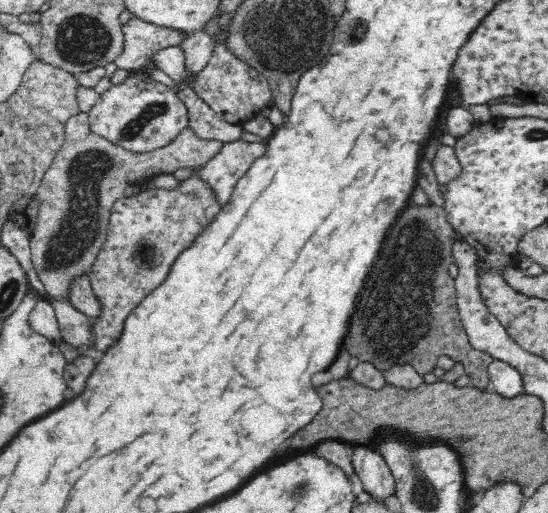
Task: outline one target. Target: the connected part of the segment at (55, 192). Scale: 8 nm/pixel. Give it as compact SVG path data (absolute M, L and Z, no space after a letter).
M80 111L72 116L64 126L64 139L55 153L49 168L41 177L37 190L42 199L42 210L39 212L37 228L31 234L31 258L39 279L43 281L45 289L56 299L66 300L70 280L79 273L89 273L99 251L106 239L107 225L112 204L126 194L126 188L133 182L143 182L151 177L162 174L173 174L179 168L192 168L194 170L207 164L223 148L224 142L215 139L199 137L191 125L183 127L177 136L162 146L145 154L129 152L107 139L91 132L88 123L88 114Z

